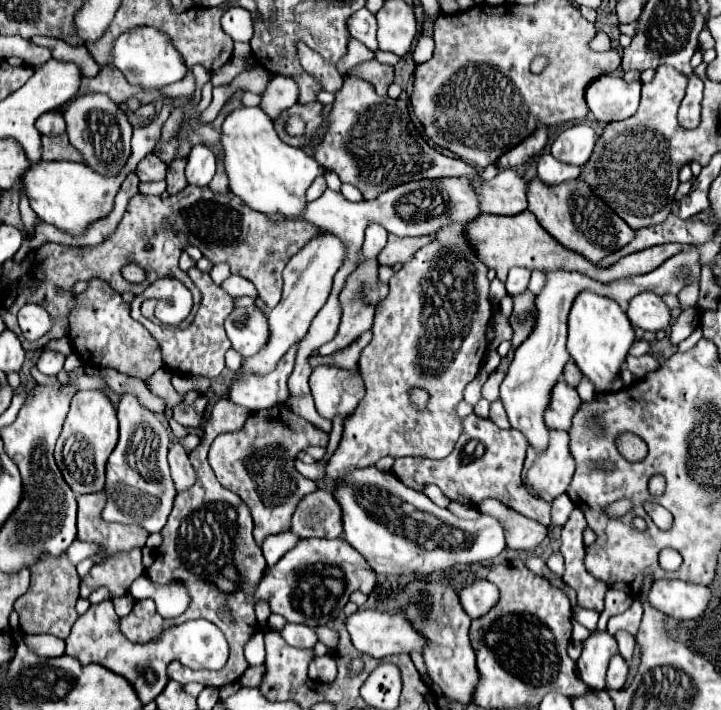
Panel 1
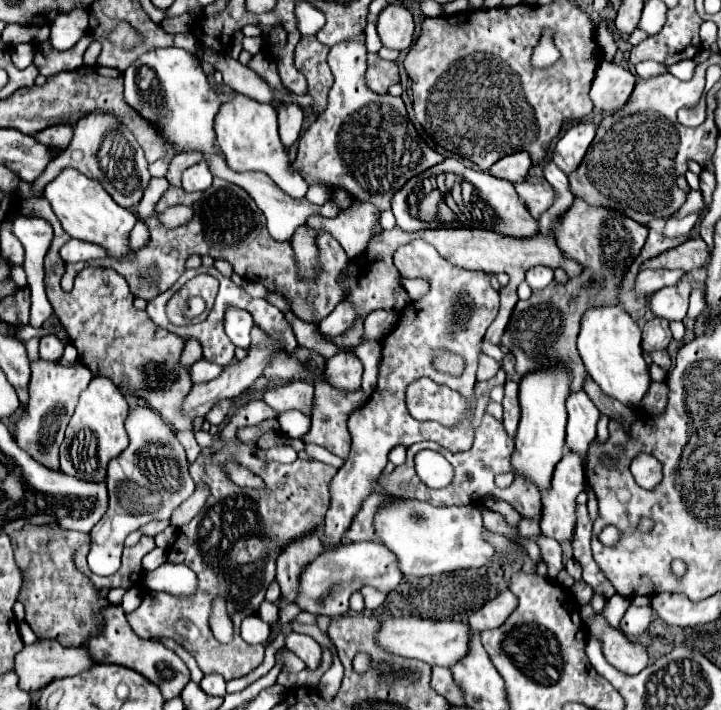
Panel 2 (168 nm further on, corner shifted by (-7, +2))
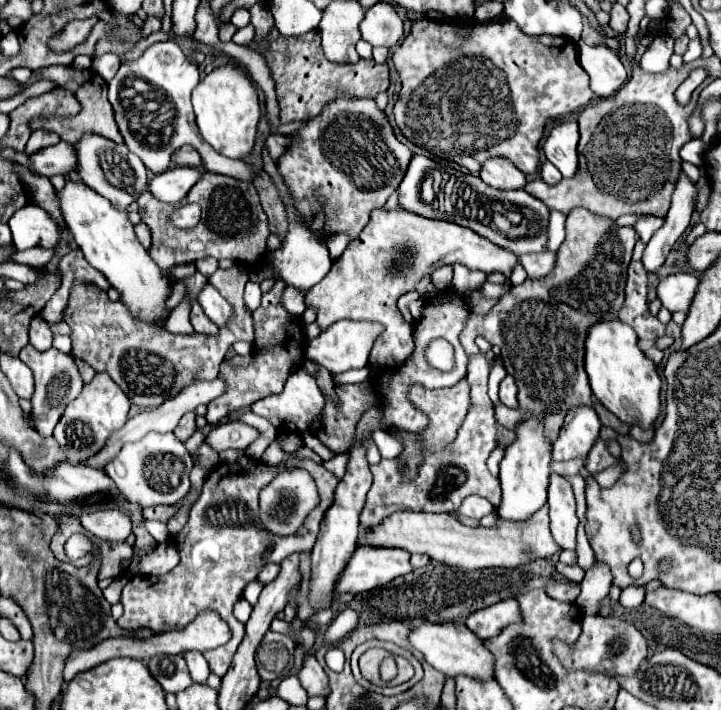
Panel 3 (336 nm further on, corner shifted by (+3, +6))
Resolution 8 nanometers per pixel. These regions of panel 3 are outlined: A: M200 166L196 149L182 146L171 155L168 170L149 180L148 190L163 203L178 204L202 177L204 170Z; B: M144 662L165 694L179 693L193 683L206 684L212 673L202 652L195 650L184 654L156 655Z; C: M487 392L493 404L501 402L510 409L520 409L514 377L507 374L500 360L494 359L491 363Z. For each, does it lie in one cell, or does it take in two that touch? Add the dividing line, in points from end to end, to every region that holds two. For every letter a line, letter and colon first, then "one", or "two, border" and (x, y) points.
A: two, border (199, 167), (180, 165), (169, 168)
B: two, border (183, 654), (187, 668), (193, 682)
C: two, border (507, 374), (498, 385), (499, 401)

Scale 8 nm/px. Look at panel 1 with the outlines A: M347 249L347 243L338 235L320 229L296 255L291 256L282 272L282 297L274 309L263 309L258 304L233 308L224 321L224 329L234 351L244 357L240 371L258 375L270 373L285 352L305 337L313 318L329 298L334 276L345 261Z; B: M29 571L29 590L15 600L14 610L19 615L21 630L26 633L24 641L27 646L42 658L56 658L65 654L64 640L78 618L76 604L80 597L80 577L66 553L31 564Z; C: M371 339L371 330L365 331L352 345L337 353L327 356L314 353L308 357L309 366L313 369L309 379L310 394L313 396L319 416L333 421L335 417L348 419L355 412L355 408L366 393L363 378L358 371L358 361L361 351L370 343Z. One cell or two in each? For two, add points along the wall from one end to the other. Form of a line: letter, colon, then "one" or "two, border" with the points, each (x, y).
A: two, border (267, 309), (266, 318), (269, 328), (267, 342), (259, 352), (244, 360)
B: two, border (26, 634), (48, 633), (64, 639)
C: two, border (313, 369), (325, 364), (357, 370)

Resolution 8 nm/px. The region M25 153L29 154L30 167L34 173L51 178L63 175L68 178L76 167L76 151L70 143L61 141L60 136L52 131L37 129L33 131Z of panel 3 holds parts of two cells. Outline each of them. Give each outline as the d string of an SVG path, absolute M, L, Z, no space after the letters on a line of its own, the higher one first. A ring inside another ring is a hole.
M37 129L33 131L27 145L25 146L25 153L36 153L36 150L45 149L51 145L57 145L61 139L58 134L52 131L45 131L44 129Z
M65 141L36 150L36 153L29 154L28 159L32 171L47 178L53 175L63 175L68 178L68 174L75 171L76 167L76 151Z

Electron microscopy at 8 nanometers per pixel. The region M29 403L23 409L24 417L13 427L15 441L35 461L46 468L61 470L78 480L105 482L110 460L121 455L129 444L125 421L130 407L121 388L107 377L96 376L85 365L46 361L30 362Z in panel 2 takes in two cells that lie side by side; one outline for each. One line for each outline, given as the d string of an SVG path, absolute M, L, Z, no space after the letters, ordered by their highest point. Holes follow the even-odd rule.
M46 361L30 362L31 379L29 382L29 403L23 409L24 417L13 427L15 441L35 461L46 468L60 470L59 448L63 443L68 422L74 414L80 394L88 388L93 378L85 365Z
M93 377L80 394L74 414L68 422L63 443L59 448L60 470L78 480L105 482L110 460L121 455L129 444L125 421L130 407L121 388L107 377Z

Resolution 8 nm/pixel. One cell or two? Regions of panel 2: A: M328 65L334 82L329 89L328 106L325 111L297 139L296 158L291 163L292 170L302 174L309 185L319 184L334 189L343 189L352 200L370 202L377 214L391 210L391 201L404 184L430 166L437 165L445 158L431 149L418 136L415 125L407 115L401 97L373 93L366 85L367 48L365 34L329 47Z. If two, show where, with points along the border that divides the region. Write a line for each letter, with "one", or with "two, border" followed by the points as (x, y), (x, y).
A: one

